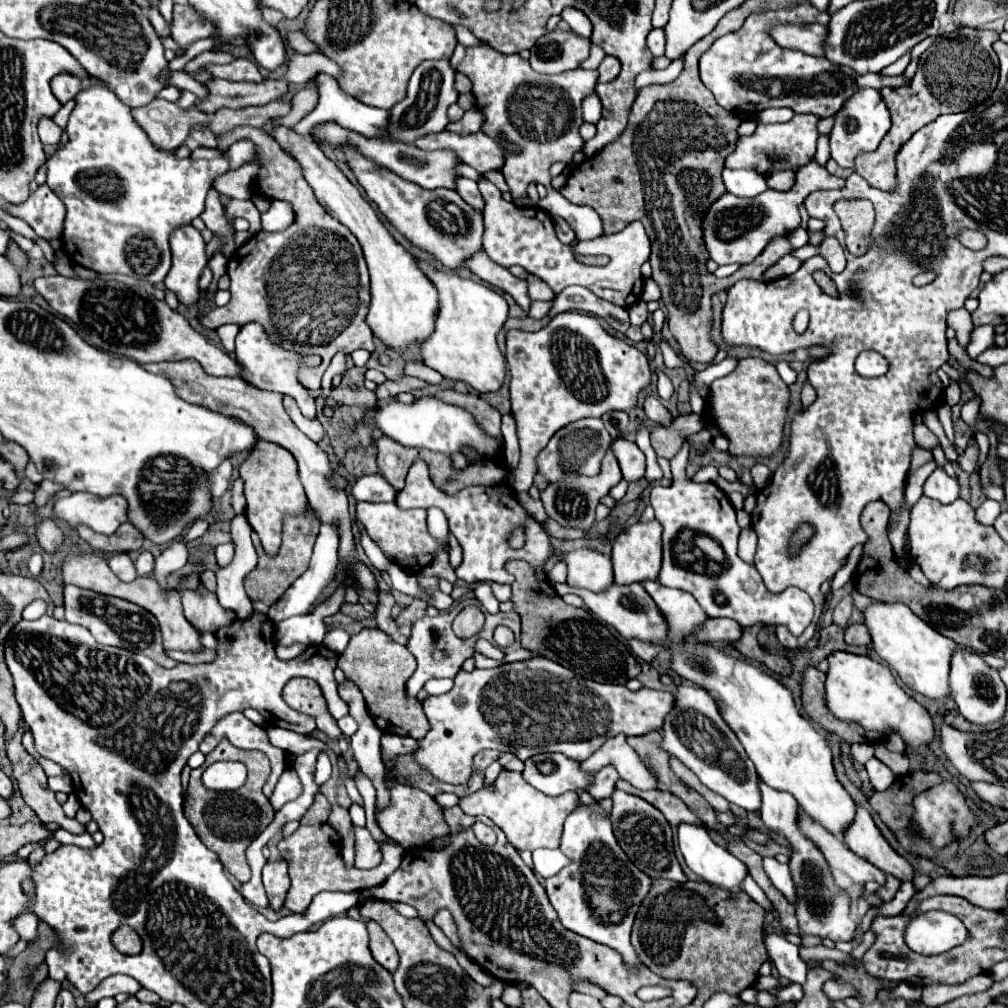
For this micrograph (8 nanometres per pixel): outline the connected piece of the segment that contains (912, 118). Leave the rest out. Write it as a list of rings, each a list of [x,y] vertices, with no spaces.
[[[960,29],[948,35],[936,37],[936,41],[922,53],[920,67],[912,79],[910,87],[880,89],[884,103],[892,113],[892,127],[872,153],[860,153],[856,157],[856,171],[876,189],[892,191],[896,185],[896,151],[924,125],[932,123],[942,113],[960,113],[976,107],[998,83],[998,57],[992,49],[992,43],[998,41],[996,31],[976,31]]]

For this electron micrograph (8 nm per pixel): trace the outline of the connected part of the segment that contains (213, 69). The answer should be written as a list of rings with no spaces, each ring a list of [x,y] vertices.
[[[234,59],[228,65],[214,65],[208,63],[202,67],[206,73],[210,73],[214,79],[228,79],[228,81],[254,81],[260,83],[264,77],[260,75],[260,69],[254,61],[250,59]]]

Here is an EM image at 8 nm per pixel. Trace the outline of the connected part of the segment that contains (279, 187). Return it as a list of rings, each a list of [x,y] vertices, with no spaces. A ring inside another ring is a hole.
[[[234,127],[232,131],[224,133],[220,137],[220,151],[226,153],[228,147],[236,141],[248,139],[254,143],[254,159],[252,163],[258,163],[260,169],[256,173],[256,188],[258,192],[271,200],[282,200],[294,207],[294,223],[280,231],[280,233],[268,233],[258,231],[246,245],[236,249],[236,253],[228,261],[228,277],[230,277],[230,293],[232,299],[226,307],[210,309],[200,323],[206,329],[218,329],[226,323],[234,323],[238,327],[244,327],[246,323],[260,323],[264,331],[268,331],[268,337],[274,343],[280,343],[288,351],[296,351],[298,355],[320,355],[322,363],[318,367],[300,367],[298,379],[306,389],[320,389],[320,379],[324,371],[328,369],[332,357],[336,353],[350,355],[356,349],[366,349],[370,353],[376,351],[374,347],[374,335],[366,323],[368,307],[370,307],[370,295],[368,301],[360,301],[360,291],[368,289],[368,267],[362,255],[362,249],[358,245],[358,239],[344,227],[338,219],[328,215],[324,207],[314,197],[312,187],[302,179],[302,171],[296,165],[294,159],[288,159],[288,155],[274,143],[270,135],[264,133],[264,129],[254,127]]]

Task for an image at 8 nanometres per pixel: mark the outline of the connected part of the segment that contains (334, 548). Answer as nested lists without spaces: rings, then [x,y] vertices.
[[[322,525],[320,527],[320,533],[318,533],[318,539],[316,539],[316,545],[314,545],[314,553],[312,553],[312,559],[310,559],[310,567],[306,569],[306,573],[302,577],[298,577],[290,589],[268,609],[268,619],[272,619],[274,623],[280,623],[292,615],[304,615],[312,609],[314,601],[318,599],[320,591],[326,587],[326,583],[330,579],[334,579],[334,573],[336,573],[336,565],[338,565],[338,541],[340,541],[340,533],[338,533],[338,527],[336,525]]]

